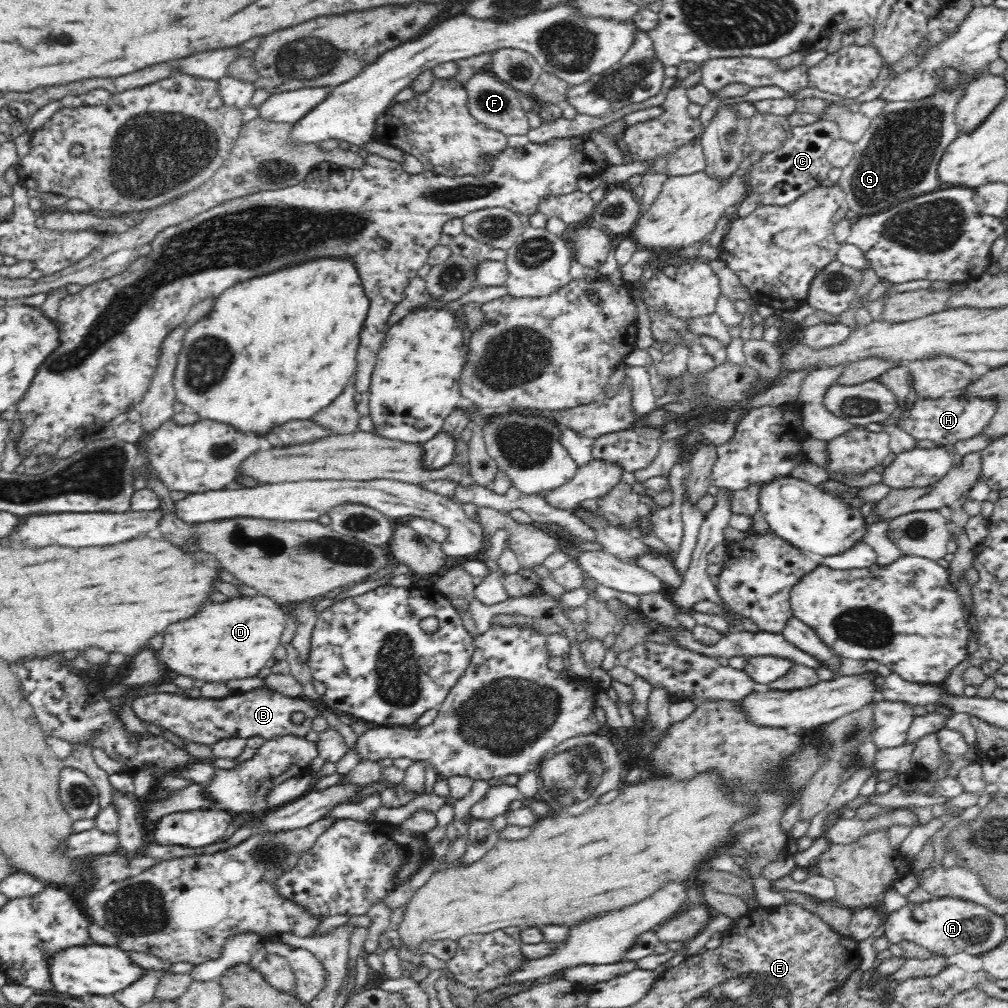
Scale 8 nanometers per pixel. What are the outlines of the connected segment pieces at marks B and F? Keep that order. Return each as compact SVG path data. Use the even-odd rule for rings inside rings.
M260 688L250 690L240 696L230 696L222 699L203 698L198 699L188 696L176 696L176 694L148 694L144 698L135 699L131 704L135 714L140 719L154 722L157 726L168 728L181 738L192 739L202 743L202 746L210 746L224 738L252 738L260 736L265 741L286 736L304 737L311 731L313 720L320 715L319 709L304 697L288 698L274 690ZM294 712L302 712L305 718L299 724L292 721Z
M476 73L465 82L465 87L468 93L468 110L478 122L486 124L507 137L528 134L529 130L532 129L528 123L526 110L523 109L520 100L518 100L517 90L511 88L504 81L488 75L488 73Z

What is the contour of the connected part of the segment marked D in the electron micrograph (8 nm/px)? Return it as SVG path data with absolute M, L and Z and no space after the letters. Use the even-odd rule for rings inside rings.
M254 596L254 598L230 598L226 602L206 602L202 604L202 610L194 614L194 618L176 622L174 626L166 628L164 632L164 646L156 652L160 663L178 674L206 680L206 682L228 682L228 680L240 680L240 678L252 678L266 666L266 662L272 658L274 650L280 645L280 639L286 628L286 621L291 613L284 612L280 604L276 604L272 598L266 596Z

